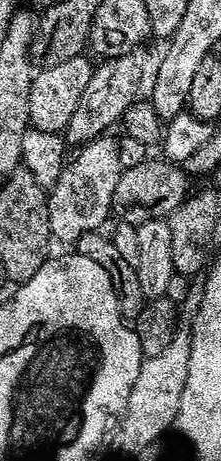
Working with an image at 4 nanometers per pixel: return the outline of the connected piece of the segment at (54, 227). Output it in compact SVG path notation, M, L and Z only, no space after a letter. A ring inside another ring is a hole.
M112 135L96 136L91 142L80 145L76 149L77 157L70 159L59 178L48 189L49 197L49 234L54 241L62 240L65 246L76 245L77 240L83 234L95 232L99 222L103 222L112 213L112 195L119 183L123 171L121 165L121 144L112 140Z

